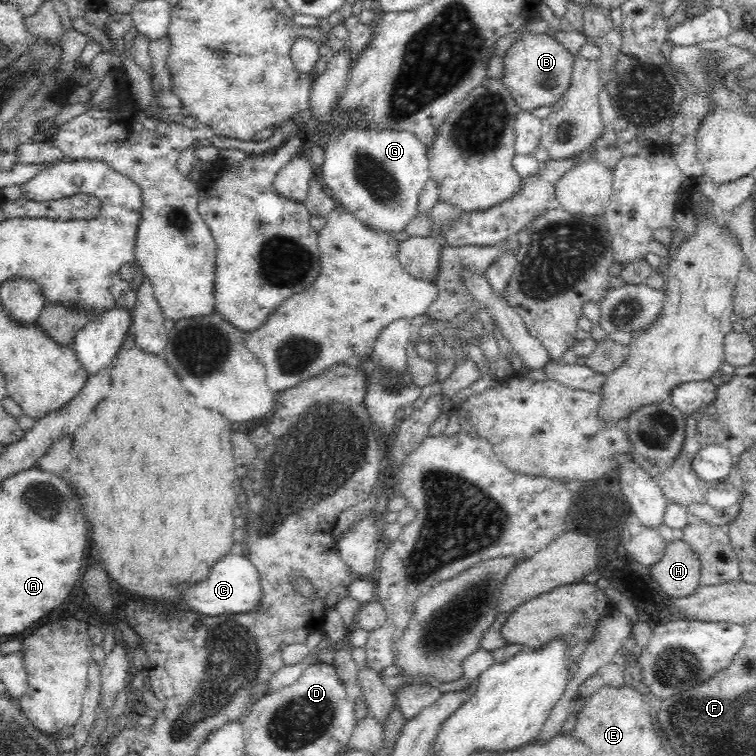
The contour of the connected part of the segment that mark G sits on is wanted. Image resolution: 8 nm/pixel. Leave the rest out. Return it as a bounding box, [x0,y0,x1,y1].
[308,45,429,232]

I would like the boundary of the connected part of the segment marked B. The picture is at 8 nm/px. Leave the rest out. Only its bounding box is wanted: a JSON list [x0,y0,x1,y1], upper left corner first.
[501,33,575,111]

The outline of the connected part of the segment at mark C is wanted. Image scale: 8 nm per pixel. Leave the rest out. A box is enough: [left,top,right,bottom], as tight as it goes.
[178,553,260,616]

